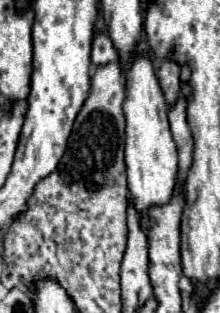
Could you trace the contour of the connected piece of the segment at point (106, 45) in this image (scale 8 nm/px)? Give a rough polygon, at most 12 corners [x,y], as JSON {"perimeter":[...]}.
{"perimeter":[[95,32],[91,62],[95,66],[117,58],[111,38]]}

